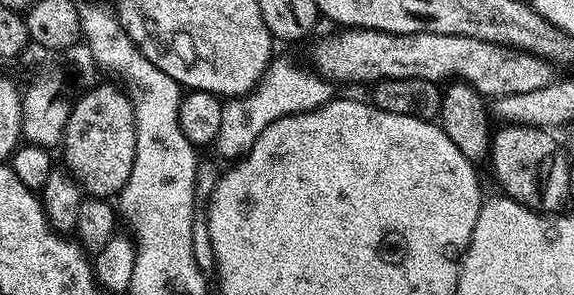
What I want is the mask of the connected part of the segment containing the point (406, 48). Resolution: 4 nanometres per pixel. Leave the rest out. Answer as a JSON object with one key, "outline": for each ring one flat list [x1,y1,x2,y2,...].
{"outline":[[345,28,339,33,318,48,315,63,322,75,337,82,372,84,382,78,418,78,441,84,446,80,462,80,474,86,486,99,496,100,521,92,535,92,554,77,553,62,548,57,467,36,388,34,356,28]]}

